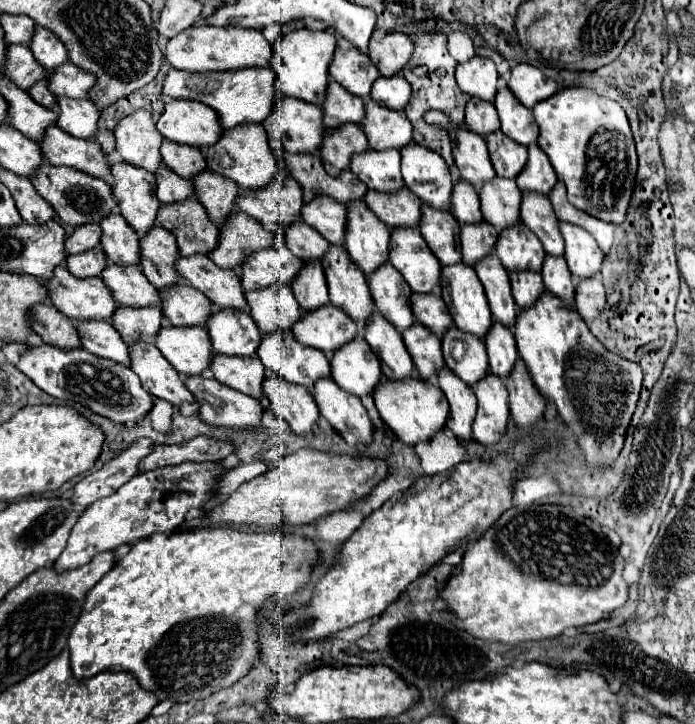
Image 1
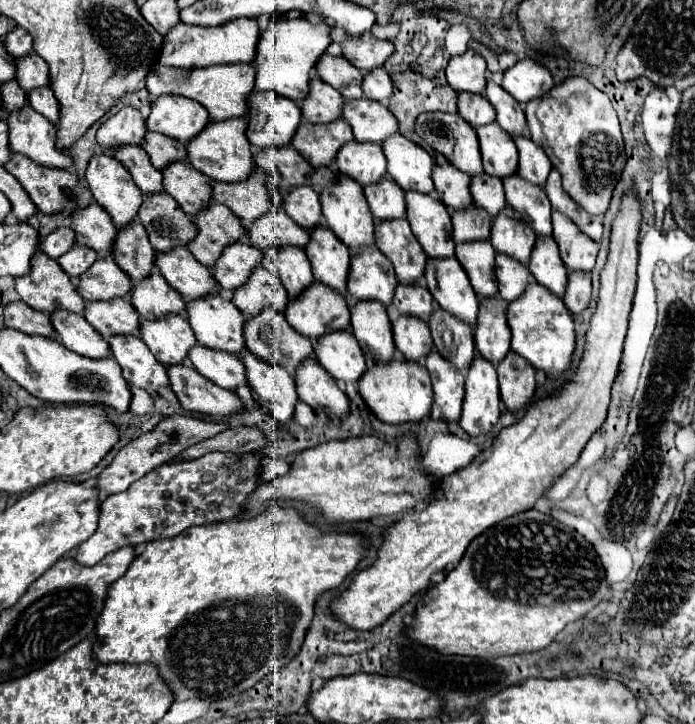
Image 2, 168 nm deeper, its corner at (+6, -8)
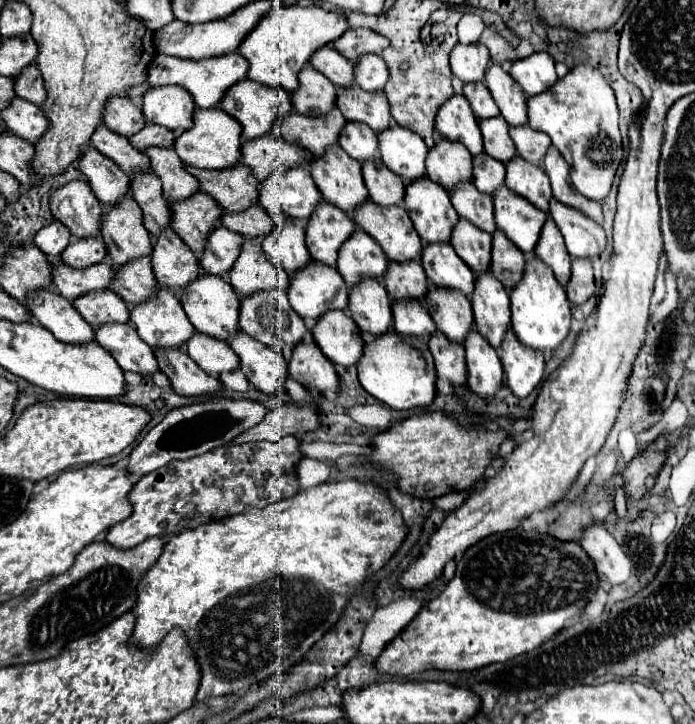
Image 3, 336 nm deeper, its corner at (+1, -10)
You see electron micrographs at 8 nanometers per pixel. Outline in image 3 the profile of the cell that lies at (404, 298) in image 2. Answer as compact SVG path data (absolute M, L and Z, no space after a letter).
M389 262L383 286L391 300L407 300L407 298L423 300L423 296L429 290L425 270L419 262L405 262L405 264Z

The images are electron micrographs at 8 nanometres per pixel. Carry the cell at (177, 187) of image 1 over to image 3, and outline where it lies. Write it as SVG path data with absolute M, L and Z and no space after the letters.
M99 124L91 136L91 144L107 158L111 158L129 176L135 170L149 170L149 158L135 150L125 136L111 132L105 124Z

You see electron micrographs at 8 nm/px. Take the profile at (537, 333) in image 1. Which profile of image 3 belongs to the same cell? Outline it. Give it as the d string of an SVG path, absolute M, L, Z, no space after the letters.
M535 254L525 260L523 278L513 286L511 296L511 328L517 338L535 350L555 350L569 334L571 308L565 288L553 278L553 270Z

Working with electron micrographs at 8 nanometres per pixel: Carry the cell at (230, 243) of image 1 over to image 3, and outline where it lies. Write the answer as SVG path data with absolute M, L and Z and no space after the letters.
M195 192L193 198L169 202L169 208L169 226L195 252L195 256L201 256L207 234L221 218L221 208L213 202L213 198L209 198L209 194L203 192Z

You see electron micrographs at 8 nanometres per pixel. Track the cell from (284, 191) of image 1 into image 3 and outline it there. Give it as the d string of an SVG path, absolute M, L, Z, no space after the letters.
M235 164L227 170L201 170L185 166L199 180L199 188L209 194L225 212L241 212L257 202L257 178L247 166Z

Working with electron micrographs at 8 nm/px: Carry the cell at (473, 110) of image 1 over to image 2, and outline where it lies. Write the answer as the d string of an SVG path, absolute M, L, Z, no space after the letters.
M468 92L458 94L458 114L472 126L484 126L494 122L494 108L488 104L486 96L476 96Z

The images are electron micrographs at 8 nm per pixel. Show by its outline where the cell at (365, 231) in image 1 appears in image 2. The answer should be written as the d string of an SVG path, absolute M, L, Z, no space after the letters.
M340 176L340 188L336 188L336 192L320 192L320 202L326 226L338 236L338 240L342 240L348 246L352 256L358 256L364 246L376 244L372 214L368 212L368 204L364 204L362 188L354 180Z

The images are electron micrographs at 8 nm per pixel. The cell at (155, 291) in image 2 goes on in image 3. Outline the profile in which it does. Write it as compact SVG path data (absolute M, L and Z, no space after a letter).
M141 256L117 268L109 284L109 290L121 296L129 308L137 306L139 302L145 302L157 290L157 280L153 278L151 258Z

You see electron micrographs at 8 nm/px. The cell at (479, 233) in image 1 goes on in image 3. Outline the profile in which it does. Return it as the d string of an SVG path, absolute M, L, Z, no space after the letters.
M461 182L453 190L449 190L451 204L455 206L461 218L467 218L481 230L493 234L495 232L495 218L493 218L493 202L491 196L479 192L473 182Z

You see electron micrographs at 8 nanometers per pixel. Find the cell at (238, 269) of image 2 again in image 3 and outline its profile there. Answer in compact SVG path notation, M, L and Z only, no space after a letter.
M225 226L213 228L213 232L207 234L207 244L199 258L203 272L225 276L233 268L243 242L245 238L241 238L241 234L233 234Z

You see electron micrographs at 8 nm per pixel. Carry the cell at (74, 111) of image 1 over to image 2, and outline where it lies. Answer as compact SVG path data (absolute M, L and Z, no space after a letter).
M40 88L36 92L30 92L28 100L30 100L30 106L36 112L46 116L52 124L58 124L58 120L60 120L60 102L56 100L56 96L50 88Z

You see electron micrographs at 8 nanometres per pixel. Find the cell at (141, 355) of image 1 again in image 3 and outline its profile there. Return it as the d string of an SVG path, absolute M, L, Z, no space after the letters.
M111 322L95 328L95 340L117 360L117 364L127 372L137 372L141 376L151 376L157 372L157 360L153 348L145 344L133 324Z

